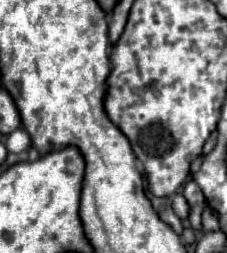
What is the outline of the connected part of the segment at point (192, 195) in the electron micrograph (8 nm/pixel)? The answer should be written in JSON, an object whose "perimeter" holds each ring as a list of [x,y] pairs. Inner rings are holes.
{"perimeter":[[[189,181],[185,187],[183,187],[183,197],[187,199],[189,203],[189,221],[191,221],[191,227],[201,231],[201,211],[205,207],[205,197],[203,197],[203,191],[197,187],[195,181]]]}

